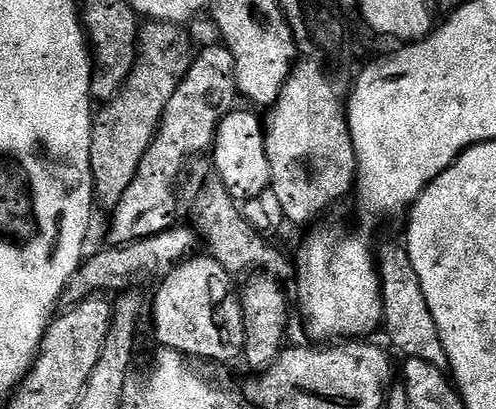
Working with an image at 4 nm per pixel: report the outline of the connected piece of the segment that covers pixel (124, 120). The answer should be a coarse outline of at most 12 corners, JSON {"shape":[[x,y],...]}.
{"shape":[[146,22],[94,114],[93,194],[119,205],[191,69],[184,26]]}

